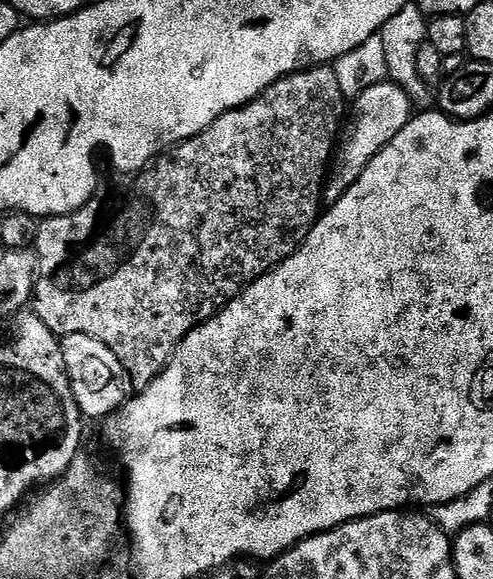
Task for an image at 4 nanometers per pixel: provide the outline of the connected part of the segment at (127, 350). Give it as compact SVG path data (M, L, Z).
M325 65L322 67L310 67L307 71L296 71L292 75L288 75L284 79L280 79L274 85L270 85L260 94L260 98L252 100L251 103L247 103L245 107L239 107L233 111L227 111L222 117L218 117L212 124L208 126L205 131L195 135L193 139L187 139L184 143L178 143L175 147L164 152L158 159L153 159L143 171L139 172L131 180L132 192L128 196L124 195L112 195L109 199L100 199L101 197L93 197L92 200L84 207L79 207L77 211L72 211L69 215L54 215L45 218L43 222L37 226L34 232L34 240L36 239L36 247L34 246L34 254L36 257L36 287L32 291L32 302L30 304L31 310L34 314L43 321L47 327L50 328L57 337L63 337L66 335L89 335L94 337L98 341L102 341L102 345L106 345L109 350L114 353L114 357L120 363L123 374L128 375L134 382L140 383L139 385L147 385L152 383L159 377L164 371L165 365L172 360L172 355L176 352L176 348L180 346L180 342L188 336L192 330L199 327L201 323L204 323L209 317L216 314L220 308L225 307L228 302L232 300L232 296L237 294L241 289L253 283L255 279L271 271L272 268L284 259L290 258L297 247L303 243L304 238L312 231L313 225L315 225L317 219L322 214L322 200L324 197L324 184L326 182L326 176L330 170L330 164L334 154L334 148L338 142L338 136L340 128L342 126L342 111L340 115L340 106L346 103L346 97L342 93L340 86L338 85L338 79L336 72L331 66Z

